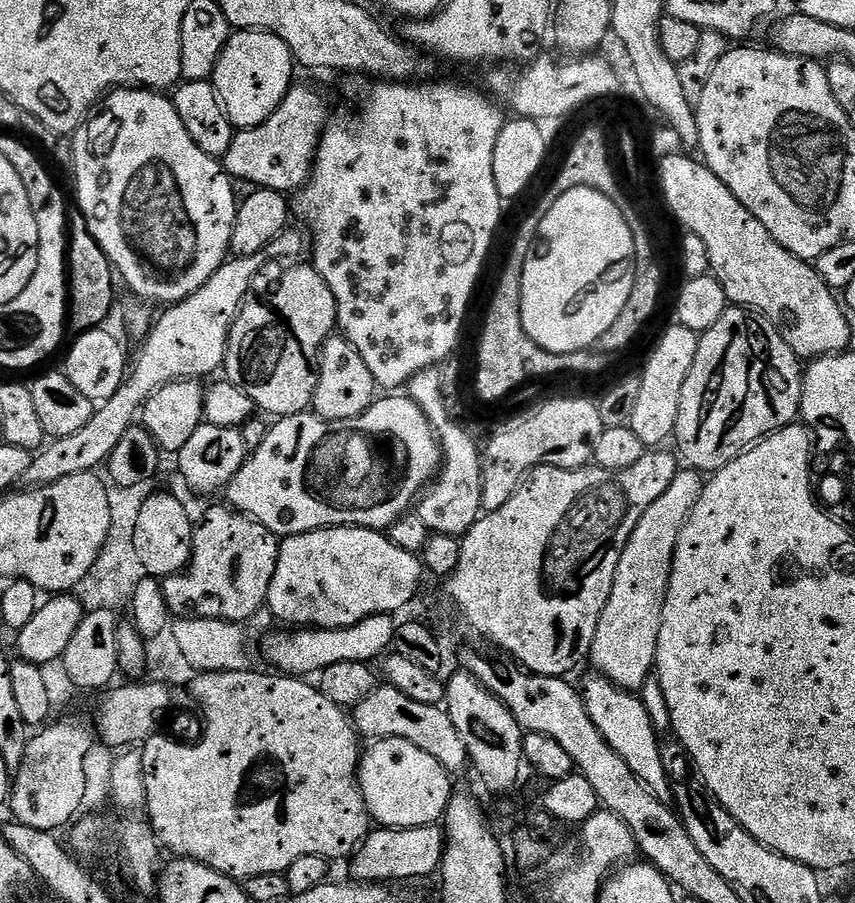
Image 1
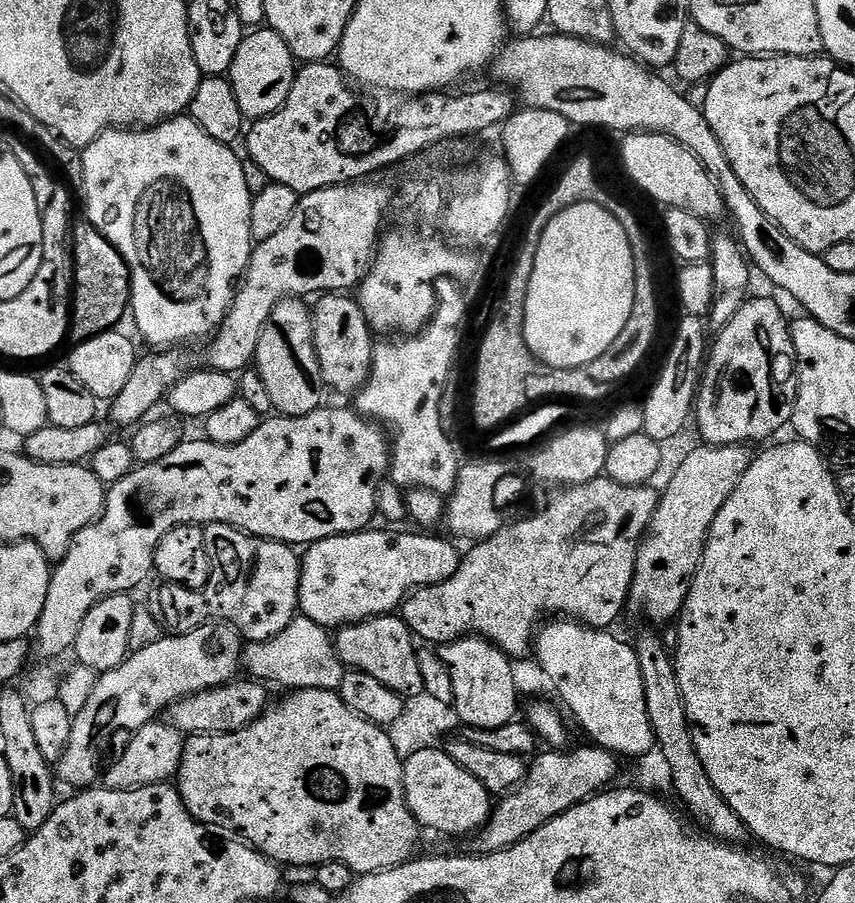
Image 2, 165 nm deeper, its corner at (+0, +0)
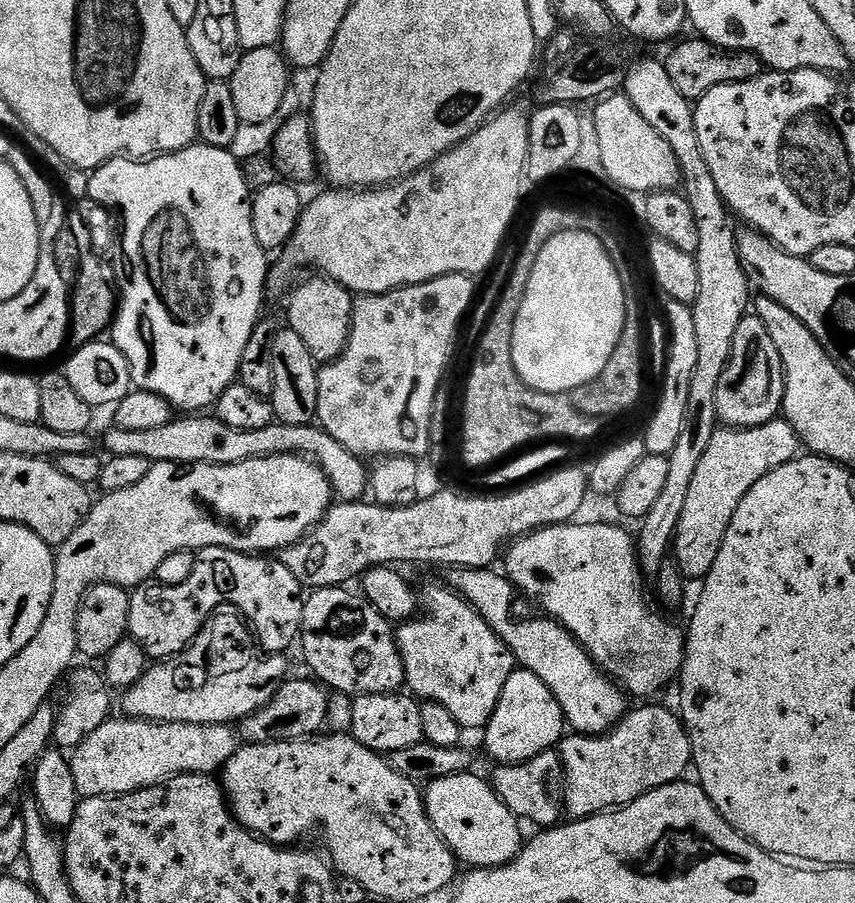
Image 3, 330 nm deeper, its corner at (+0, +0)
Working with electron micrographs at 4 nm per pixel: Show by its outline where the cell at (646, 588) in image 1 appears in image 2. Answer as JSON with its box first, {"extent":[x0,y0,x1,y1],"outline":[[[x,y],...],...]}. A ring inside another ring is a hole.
{"extent":[630,447,750,624],"outline":[[[699,447],[677,466],[668,489],[659,497],[656,513],[636,549],[630,604],[656,624],[675,621],[679,617],[692,577],[704,556],[710,526],[750,465],[747,447]]]}

